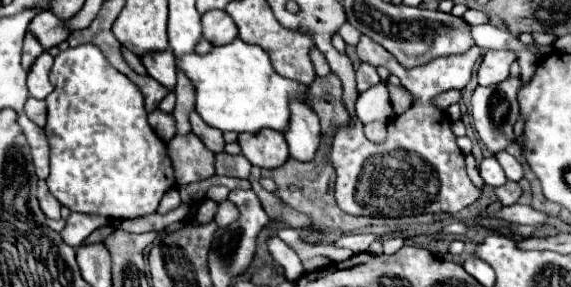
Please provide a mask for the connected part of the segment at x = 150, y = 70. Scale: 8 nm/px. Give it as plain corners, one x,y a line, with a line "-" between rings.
169,50
165,52
147,52
141,56
141,64
145,66
147,74
161,82
165,88
173,90
177,82
177,70
175,70
175,58

